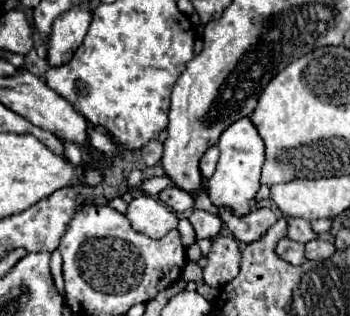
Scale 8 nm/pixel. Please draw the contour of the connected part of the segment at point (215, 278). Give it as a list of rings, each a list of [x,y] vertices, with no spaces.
[[[218,235],[212,241],[212,249],[208,255],[208,265],[204,267],[204,283],[220,289],[228,281],[232,281],[240,273],[240,249],[238,241],[228,235]]]

